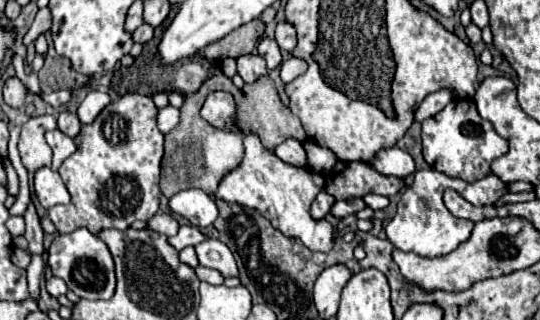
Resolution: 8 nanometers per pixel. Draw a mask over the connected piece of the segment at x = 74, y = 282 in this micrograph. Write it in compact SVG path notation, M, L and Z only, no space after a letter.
M77 229L69 235L55 235L49 247L49 267L53 275L61 277L67 287L81 299L109 299L115 293L115 267L107 245L89 233L87 229Z

